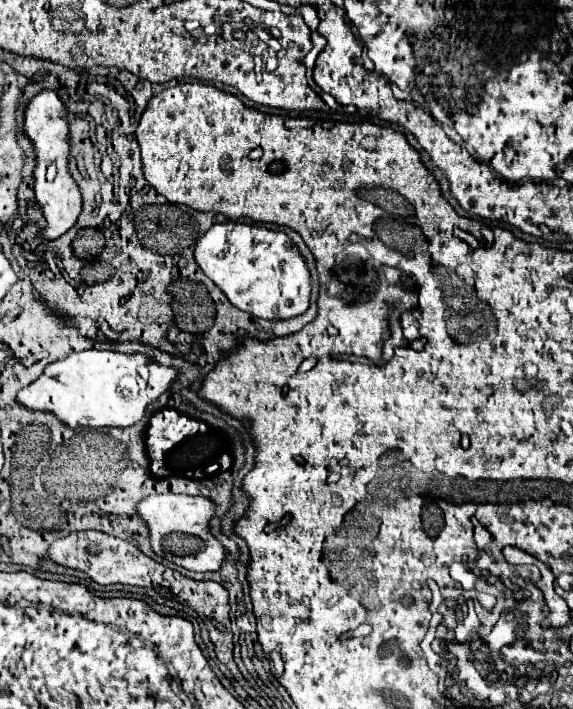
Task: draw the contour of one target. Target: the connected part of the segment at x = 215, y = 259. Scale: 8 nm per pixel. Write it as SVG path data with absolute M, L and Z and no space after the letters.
M213 224L195 246L195 262L229 298L229 302L265 320L287 320L309 308L311 278L305 260L287 234L255 224Z

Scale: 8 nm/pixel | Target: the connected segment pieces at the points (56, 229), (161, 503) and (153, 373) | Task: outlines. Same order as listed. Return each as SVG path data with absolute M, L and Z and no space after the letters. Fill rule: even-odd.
M43 90L37 96L33 96L25 106L25 122L23 122L23 134L31 140L35 148L35 200L41 206L43 212L43 228L39 236L43 240L55 240L61 234L65 234L71 226L75 226L77 216L81 212L81 192L67 172L67 156L69 156L69 126L67 126L67 110L59 96L53 90Z
M151 494L143 498L137 508L137 516L149 530L151 550L181 568L193 572L213 572L219 570L225 560L225 548L209 532L209 520L213 516L213 502L203 496L187 494Z
M85 350L51 362L35 382L17 392L15 402L25 410L49 412L67 428L125 428L145 416L147 404L157 400L175 376L177 370L153 364L143 354Z

